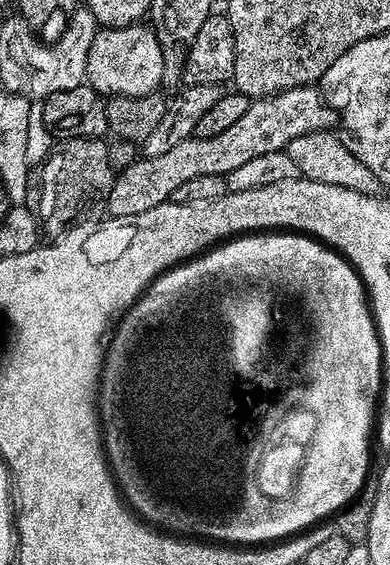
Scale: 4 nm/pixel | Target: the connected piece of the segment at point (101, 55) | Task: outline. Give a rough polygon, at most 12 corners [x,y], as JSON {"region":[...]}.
{"region":[[137,22],[96,31],[86,82],[105,98],[153,95],[162,46]]}

